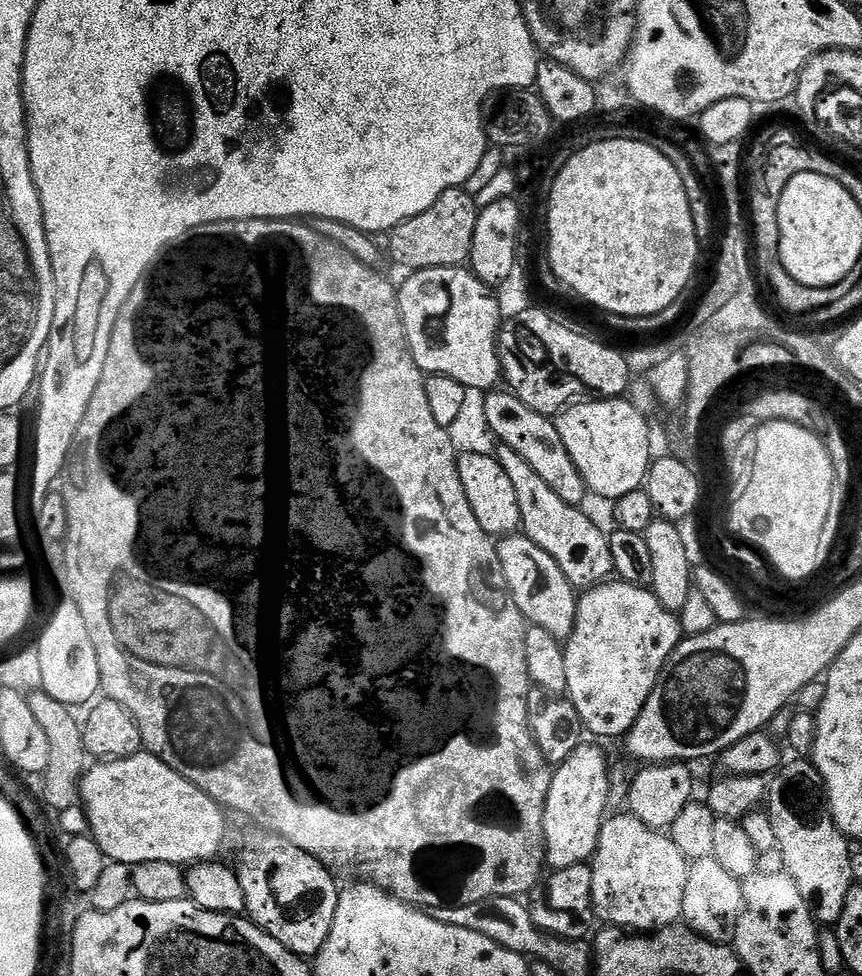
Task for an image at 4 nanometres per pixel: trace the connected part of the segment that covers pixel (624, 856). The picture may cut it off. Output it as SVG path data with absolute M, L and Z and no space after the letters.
M612 814L600 825L598 846L590 861L594 874L592 910L601 916L605 925L636 934L651 934L662 928L673 927L682 914L682 894L686 894L689 860L674 846L671 835L648 828L631 814Z

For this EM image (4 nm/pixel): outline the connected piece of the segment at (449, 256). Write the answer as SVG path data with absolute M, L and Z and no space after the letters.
M464 186L446 190L446 194L442 194L434 206L430 206L430 210L422 210L422 214L402 221L387 233L388 252L393 262L412 272L467 265L472 254L474 226L480 217L478 203L468 190Z

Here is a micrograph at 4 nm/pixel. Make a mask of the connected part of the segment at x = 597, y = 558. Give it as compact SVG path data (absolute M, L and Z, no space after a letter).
M503 446L497 447L494 452L496 461L506 470L511 484L518 497L518 508L522 510L522 532L530 538L530 542L538 542L554 562L566 574L566 582L570 582L577 590L597 588L613 575L612 559L610 558L609 533L603 532L590 517L583 511L583 507L562 502L541 476L514 450Z

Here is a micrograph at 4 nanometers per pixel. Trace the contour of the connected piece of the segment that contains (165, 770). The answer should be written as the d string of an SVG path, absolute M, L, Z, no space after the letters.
M147 750L135 752L121 760L96 762L78 781L78 800L88 819L88 832L109 861L135 866L142 862L170 862L191 866L217 859L220 847L228 836L225 809L182 778L166 762L152 756Z

